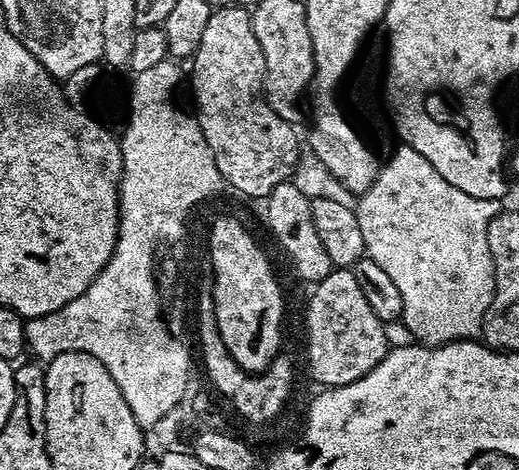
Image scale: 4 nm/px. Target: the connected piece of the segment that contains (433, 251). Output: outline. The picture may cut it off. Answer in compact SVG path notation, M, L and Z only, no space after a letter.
M398 145L394 156L387 163L385 160L381 164L376 181L369 189L361 192L359 199L362 200L356 203L356 210L360 221L360 233L364 233L366 255L372 261L376 261L376 265L380 265L380 269L384 269L384 273L388 273L388 277L392 277L396 289L400 289L401 320L404 325L408 325L408 329L412 329L415 340L422 345L441 345L451 343L454 339L474 339L482 330L482 322L488 313L488 305L492 305L494 296L494 262L492 253L488 249L488 225L500 210L499 200L472 197L468 193L464 193L464 189L456 189L456 185L448 185L448 181L444 181L444 177L440 177L440 173L436 173L436 169L432 169L430 162L424 157L420 157L420 153L416 153L416 149L405 145Z

